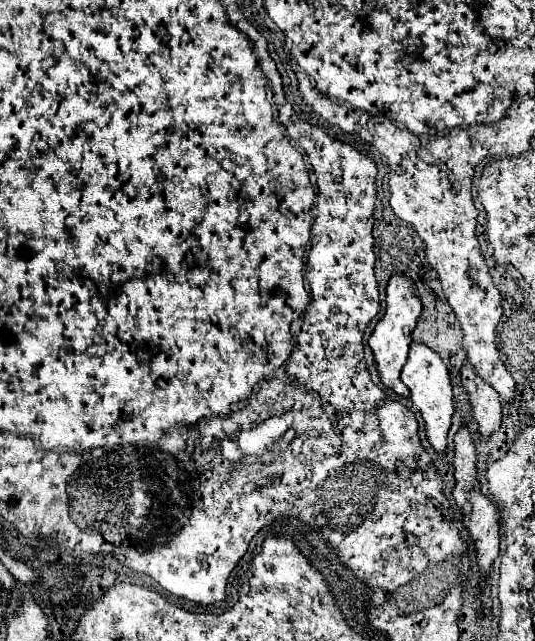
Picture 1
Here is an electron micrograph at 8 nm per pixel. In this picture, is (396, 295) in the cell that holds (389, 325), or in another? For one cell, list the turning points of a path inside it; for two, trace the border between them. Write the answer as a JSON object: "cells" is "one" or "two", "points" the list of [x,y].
{"cells":"one","points":[[393,310]]}

